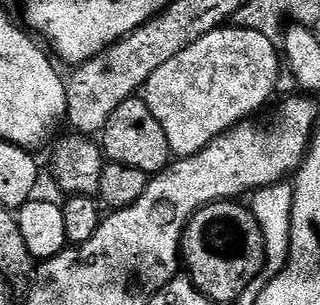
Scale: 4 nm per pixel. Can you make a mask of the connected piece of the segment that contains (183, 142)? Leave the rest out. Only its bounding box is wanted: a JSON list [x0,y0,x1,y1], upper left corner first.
[145,27,281,157]

